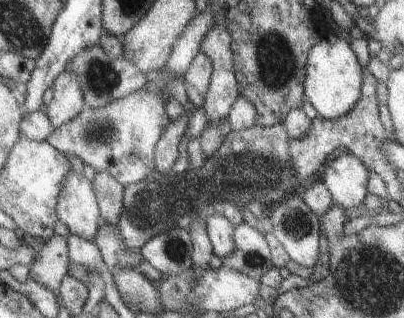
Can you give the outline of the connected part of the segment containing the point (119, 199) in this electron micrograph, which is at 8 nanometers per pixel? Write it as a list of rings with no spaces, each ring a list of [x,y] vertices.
[[[96,171],[94,179],[96,193],[100,201],[100,207],[104,215],[103,222],[117,224],[125,212],[125,191],[123,186],[109,171]]]

